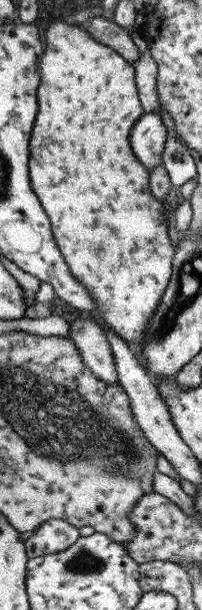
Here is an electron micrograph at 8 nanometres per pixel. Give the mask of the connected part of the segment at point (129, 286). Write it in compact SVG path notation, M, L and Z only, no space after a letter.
M55 19L55 21L47 25L47 29L45 29L45 49L43 49L43 54L38 58L37 64L40 74L40 81L37 91L35 91L37 115L35 115L28 143L28 177L30 187L39 199L41 208L49 219L52 238L59 252L62 254L71 276L77 282L80 282L90 294L94 302L94 308L97 310L101 320L129 345L137 359L141 361L141 365L144 366L145 360L139 358L139 350L142 348L142 334L144 334L144 330L146 330L147 325L150 323L150 318L158 307L159 299L168 285L171 276L174 248L167 235L168 223L165 217L165 207L167 204L166 202L157 200L151 194L151 191L148 189L149 171L145 170L137 162L137 158L133 156L133 152L129 148L129 140L127 140L129 130L133 128L133 124L139 120L139 115L143 113L134 83L133 67L131 63L128 63L122 56L119 56L119 53L116 53L111 47L99 44L94 39L88 24L69 25L61 21L61 19Z

